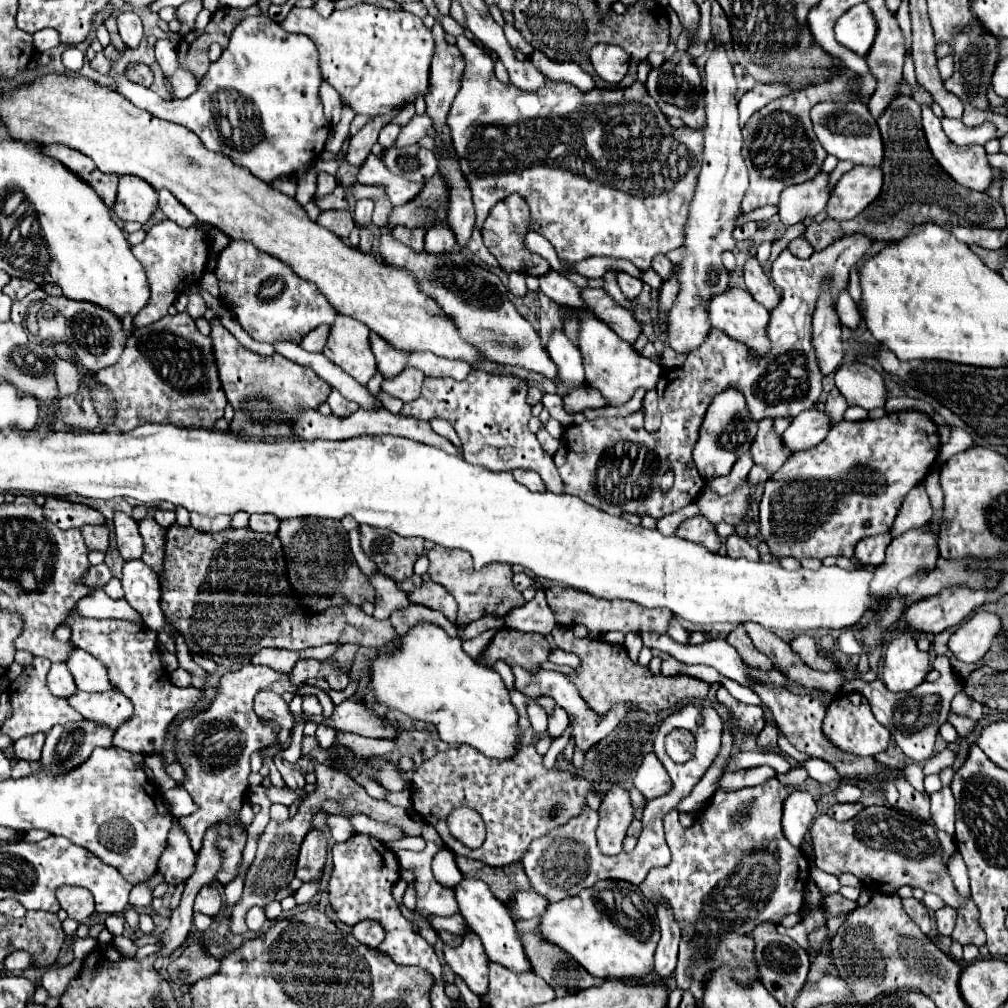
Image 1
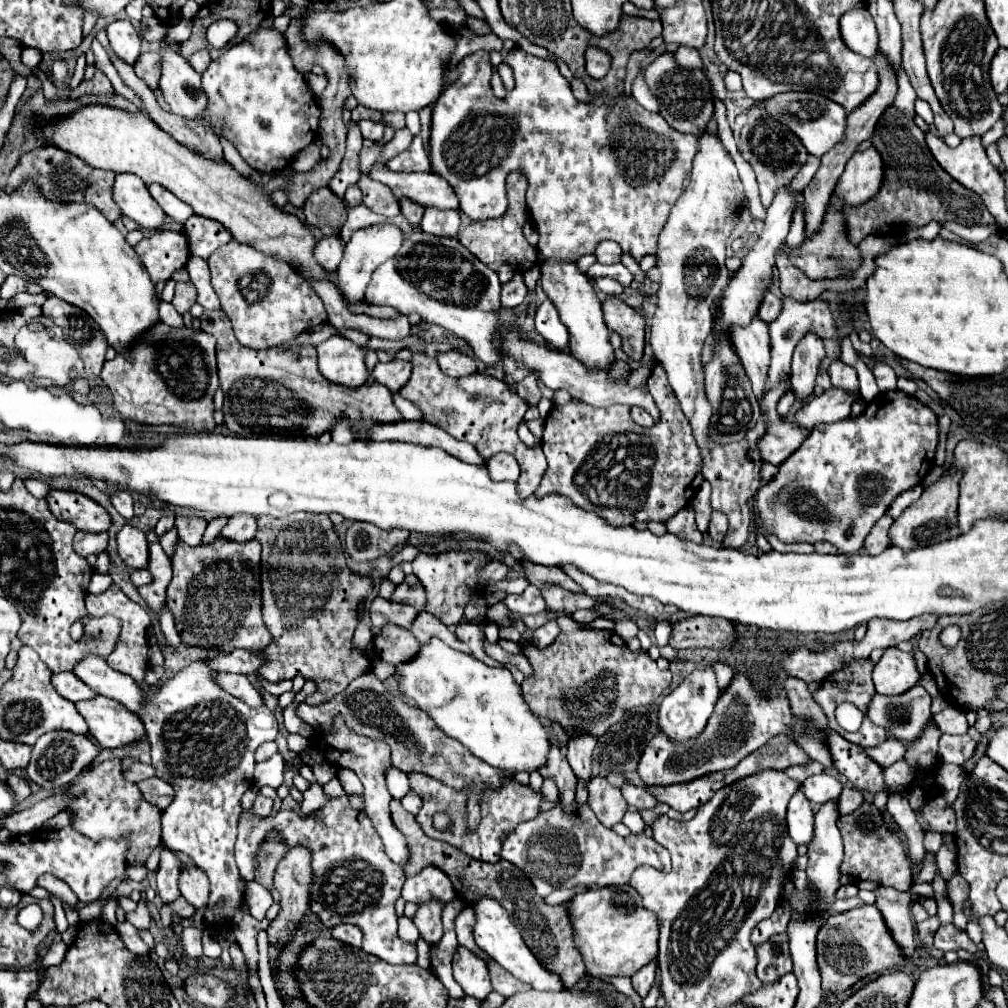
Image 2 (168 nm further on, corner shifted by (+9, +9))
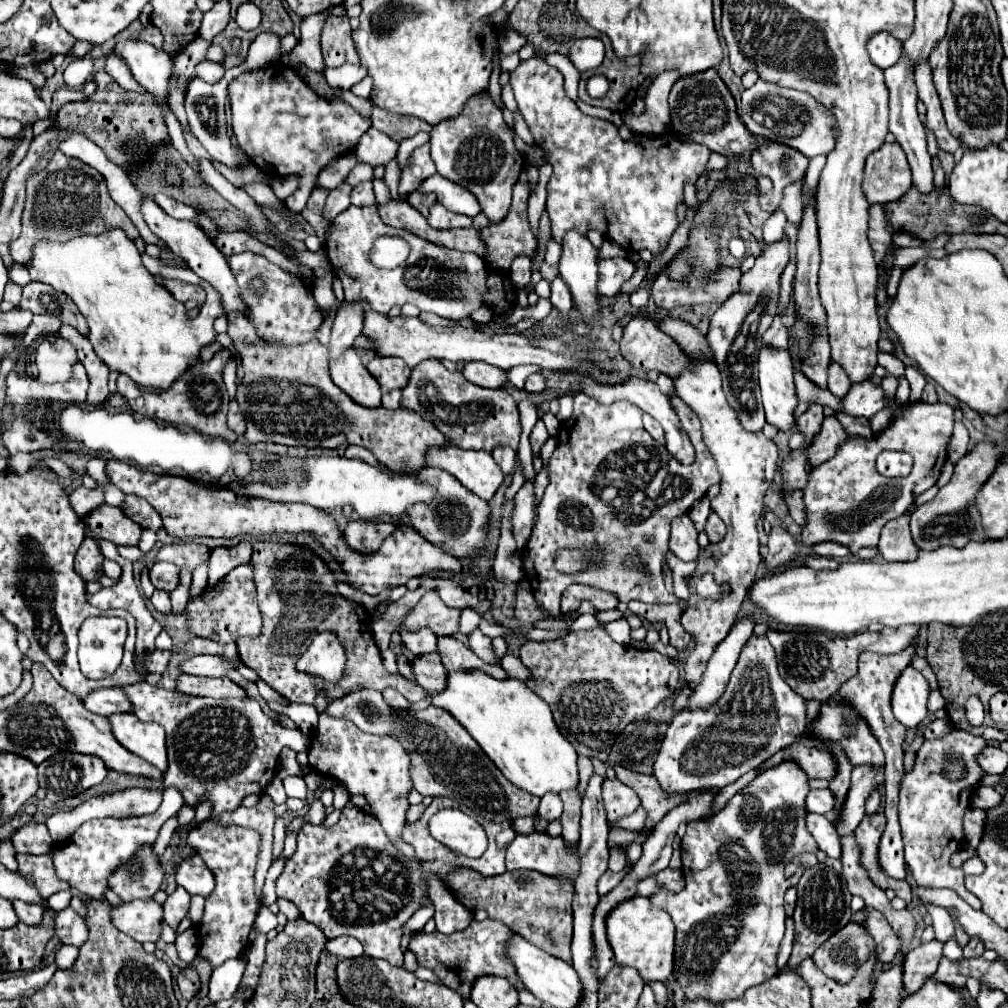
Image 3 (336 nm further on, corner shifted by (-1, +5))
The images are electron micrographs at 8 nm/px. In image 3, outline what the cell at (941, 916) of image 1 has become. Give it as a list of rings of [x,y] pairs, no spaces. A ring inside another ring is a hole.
[[[938,939],[922,943],[914,951],[906,953],[906,957],[904,957],[904,989],[906,989],[906,995],[916,993],[922,987],[922,983],[936,973],[940,955],[942,955],[942,943]]]

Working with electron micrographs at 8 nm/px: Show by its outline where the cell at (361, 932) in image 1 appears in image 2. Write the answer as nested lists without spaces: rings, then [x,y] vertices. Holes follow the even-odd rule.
[[[338,925],[332,929],[332,937],[336,941],[342,941],[346,945],[352,945],[352,947],[360,947],[362,943],[362,931],[354,925]]]

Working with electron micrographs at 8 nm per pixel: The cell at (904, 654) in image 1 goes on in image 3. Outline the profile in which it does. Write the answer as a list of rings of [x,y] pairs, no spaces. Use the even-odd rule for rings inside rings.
[[[906,667],[892,691],[892,711],[902,725],[920,725],[926,719],[926,701],[928,701],[928,681],[914,667]]]

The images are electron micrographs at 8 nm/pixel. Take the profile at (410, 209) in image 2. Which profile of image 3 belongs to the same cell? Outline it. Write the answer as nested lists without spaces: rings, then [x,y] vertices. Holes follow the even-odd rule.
[[[414,191],[414,193],[410,193],[410,195],[406,197],[406,201],[408,201],[408,203],[410,203],[414,209],[418,209],[418,211],[420,211],[424,217],[428,217],[428,207],[436,203],[436,195],[434,195],[434,193],[424,195],[424,193]]]

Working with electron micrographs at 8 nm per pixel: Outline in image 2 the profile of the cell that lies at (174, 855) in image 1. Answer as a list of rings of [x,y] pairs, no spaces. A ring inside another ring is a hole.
[[[168,849],[162,851],[160,867],[158,867],[158,895],[162,903],[172,903],[180,897],[178,889],[178,873],[180,873],[180,861],[176,853],[170,853]]]

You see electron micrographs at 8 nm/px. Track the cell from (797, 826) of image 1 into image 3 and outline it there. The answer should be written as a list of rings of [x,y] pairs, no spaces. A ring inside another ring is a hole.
[[[808,813],[806,815],[806,829],[816,839],[820,851],[824,851],[828,857],[834,857],[834,859],[840,857],[840,839],[836,835],[832,821],[828,821],[824,815]]]

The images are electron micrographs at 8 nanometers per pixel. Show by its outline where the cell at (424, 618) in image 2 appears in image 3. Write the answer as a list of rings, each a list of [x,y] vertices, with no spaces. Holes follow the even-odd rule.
[[[438,637],[438,655],[442,657],[442,663],[448,671],[458,671],[458,669],[480,669],[492,677],[506,679],[506,673],[500,665],[490,665],[486,661],[480,661],[472,649],[468,649],[462,641],[454,637]]]

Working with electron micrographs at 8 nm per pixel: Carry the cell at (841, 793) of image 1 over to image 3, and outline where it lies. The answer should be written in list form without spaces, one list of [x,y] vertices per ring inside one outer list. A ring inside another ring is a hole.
[[[828,787],[826,789],[814,789],[806,797],[806,809],[812,813],[826,815],[826,813],[834,811],[834,805],[836,805],[836,795]]]

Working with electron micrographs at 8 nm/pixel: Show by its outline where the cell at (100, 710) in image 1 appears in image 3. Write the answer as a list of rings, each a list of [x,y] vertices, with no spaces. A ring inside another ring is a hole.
[[[116,713],[110,717],[110,725],[116,741],[124,749],[142,757],[160,771],[166,771],[166,741],[160,725],[142,723],[134,713]]]

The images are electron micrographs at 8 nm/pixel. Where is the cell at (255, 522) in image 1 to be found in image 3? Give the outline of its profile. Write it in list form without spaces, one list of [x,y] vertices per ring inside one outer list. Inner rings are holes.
[[[240,541],[232,547],[216,547],[210,555],[210,573],[208,573],[208,587],[214,587],[228,571],[236,565],[250,561],[252,557],[252,543]]]

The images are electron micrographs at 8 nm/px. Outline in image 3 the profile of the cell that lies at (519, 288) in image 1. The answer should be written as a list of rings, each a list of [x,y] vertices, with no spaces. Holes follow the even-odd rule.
[[[516,257],[516,261],[512,261],[512,267],[508,271],[508,279],[512,281],[514,287],[526,287],[530,283],[530,257]]]

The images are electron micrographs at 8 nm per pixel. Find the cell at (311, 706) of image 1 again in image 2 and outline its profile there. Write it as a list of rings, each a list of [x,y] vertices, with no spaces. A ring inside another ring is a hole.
[[[296,513],[282,519],[260,517],[254,539],[262,545],[262,561],[260,561],[260,571],[262,571],[260,597],[264,601],[262,617],[272,635],[272,643],[266,649],[256,651],[264,659],[258,673],[274,683],[284,679],[294,679],[296,675],[302,675],[306,681],[314,681],[316,693],[308,695],[305,702],[309,705],[319,705],[342,693],[352,679],[370,671],[370,659],[362,651],[356,651],[352,637],[358,623],[356,615],[358,605],[372,591],[372,581],[368,577],[354,575],[346,567],[346,555],[340,551],[340,541],[332,529],[332,521],[328,519],[328,515]]]

